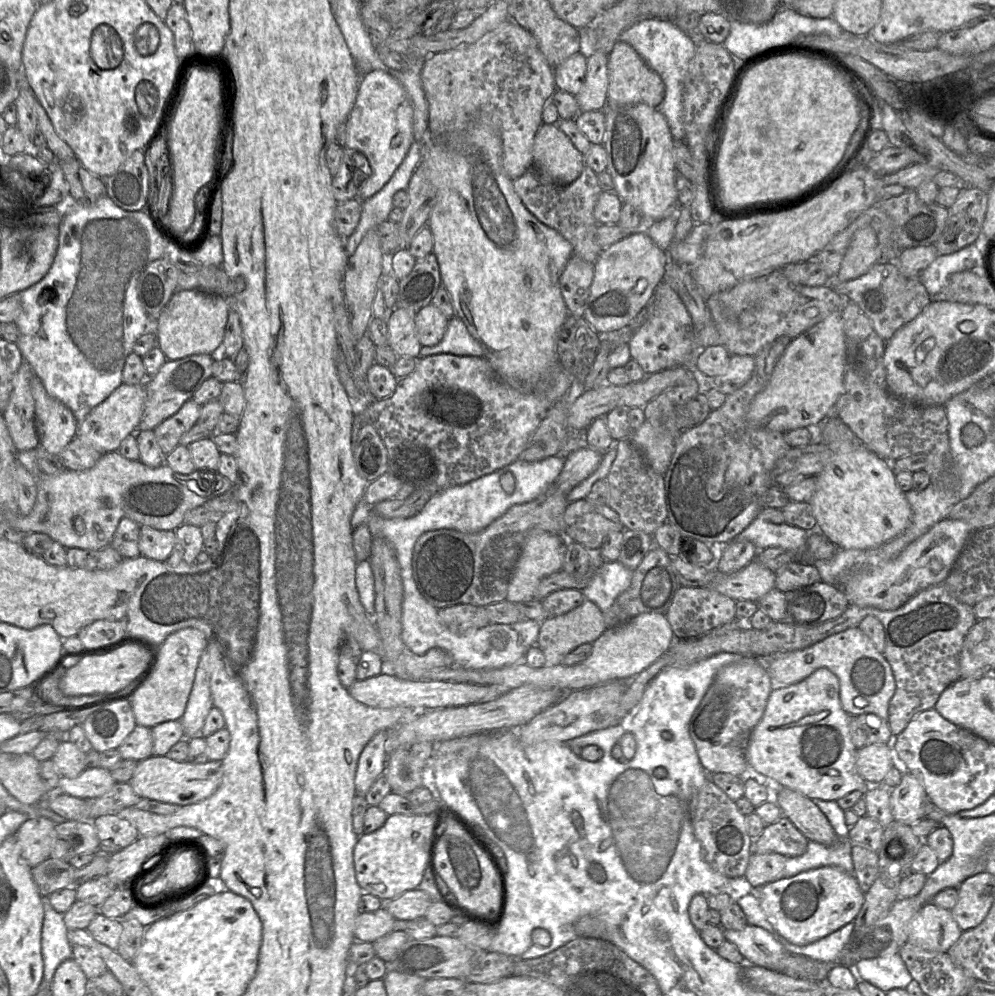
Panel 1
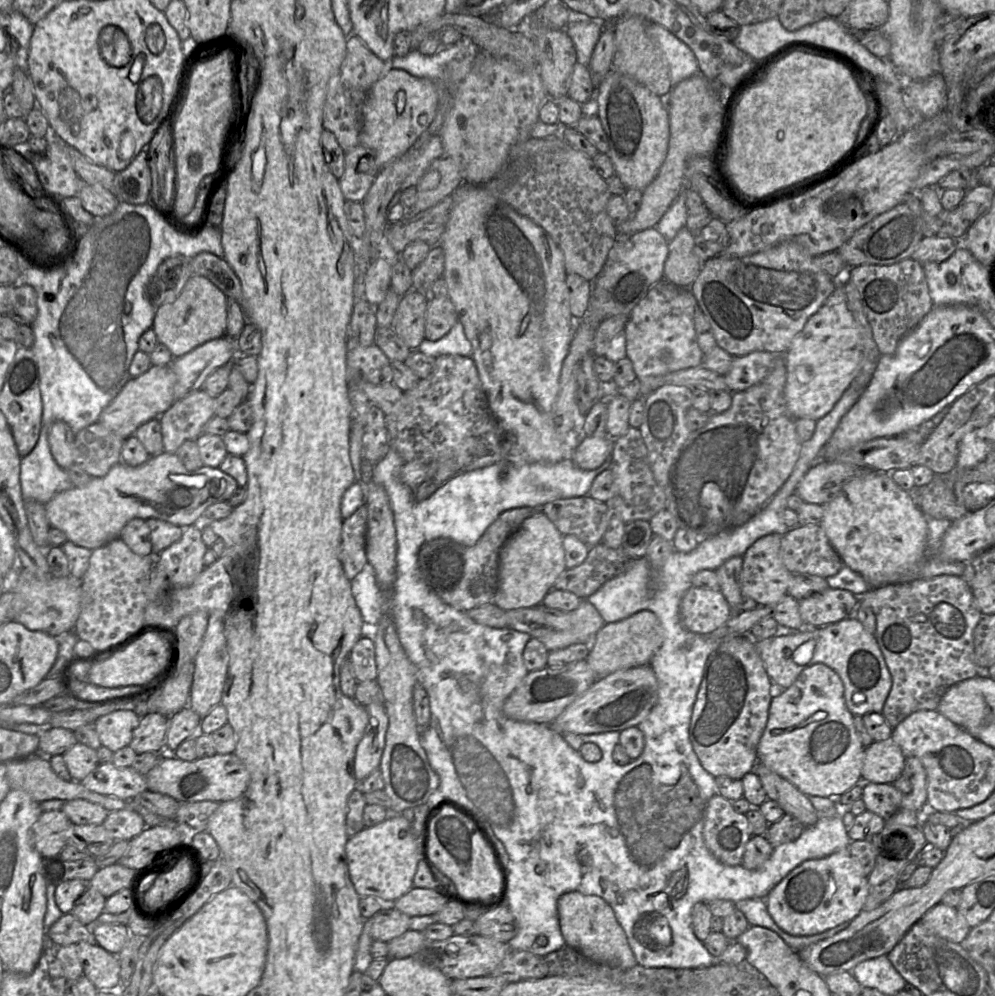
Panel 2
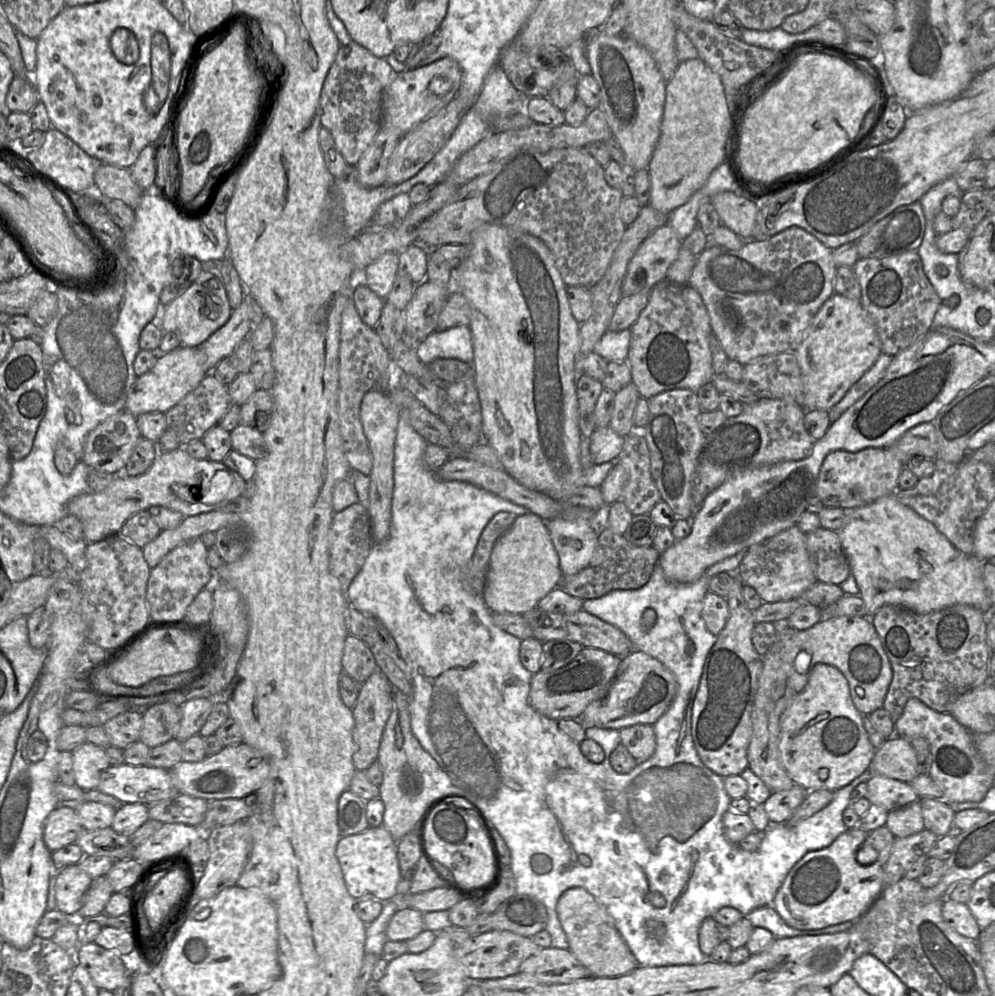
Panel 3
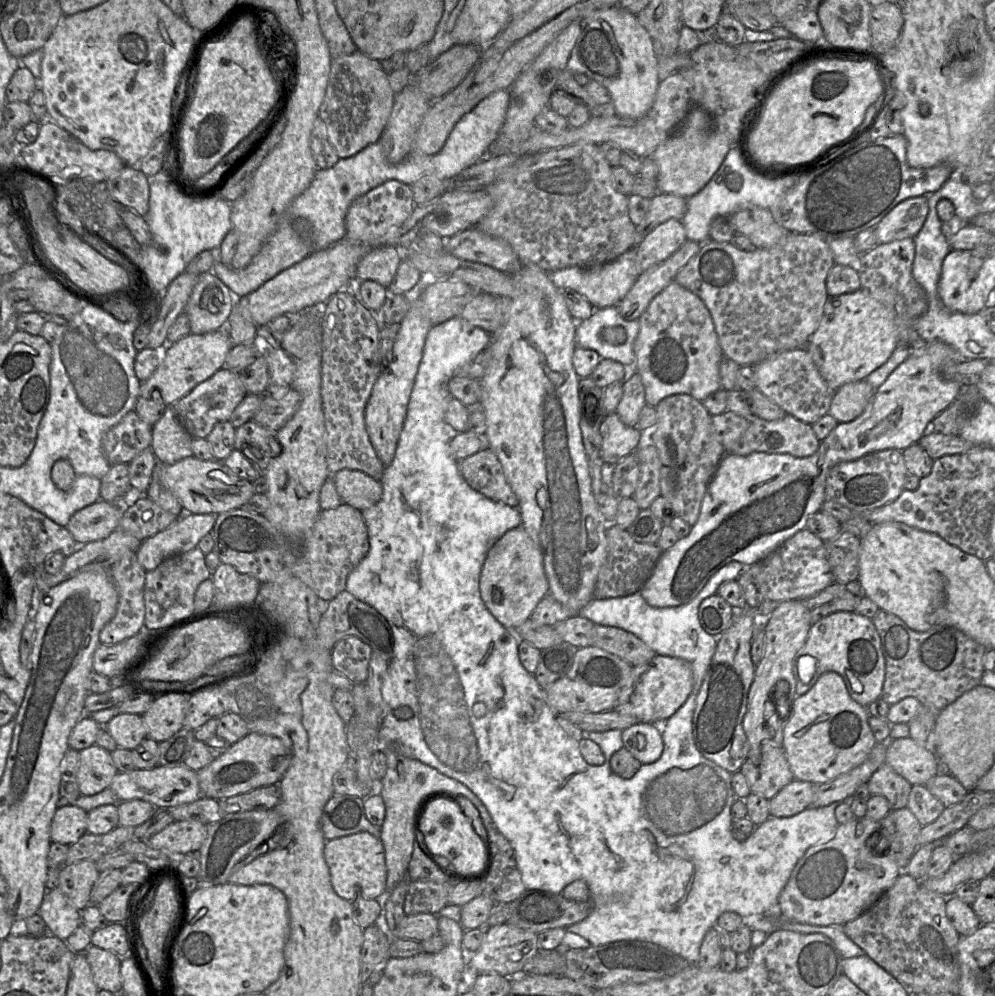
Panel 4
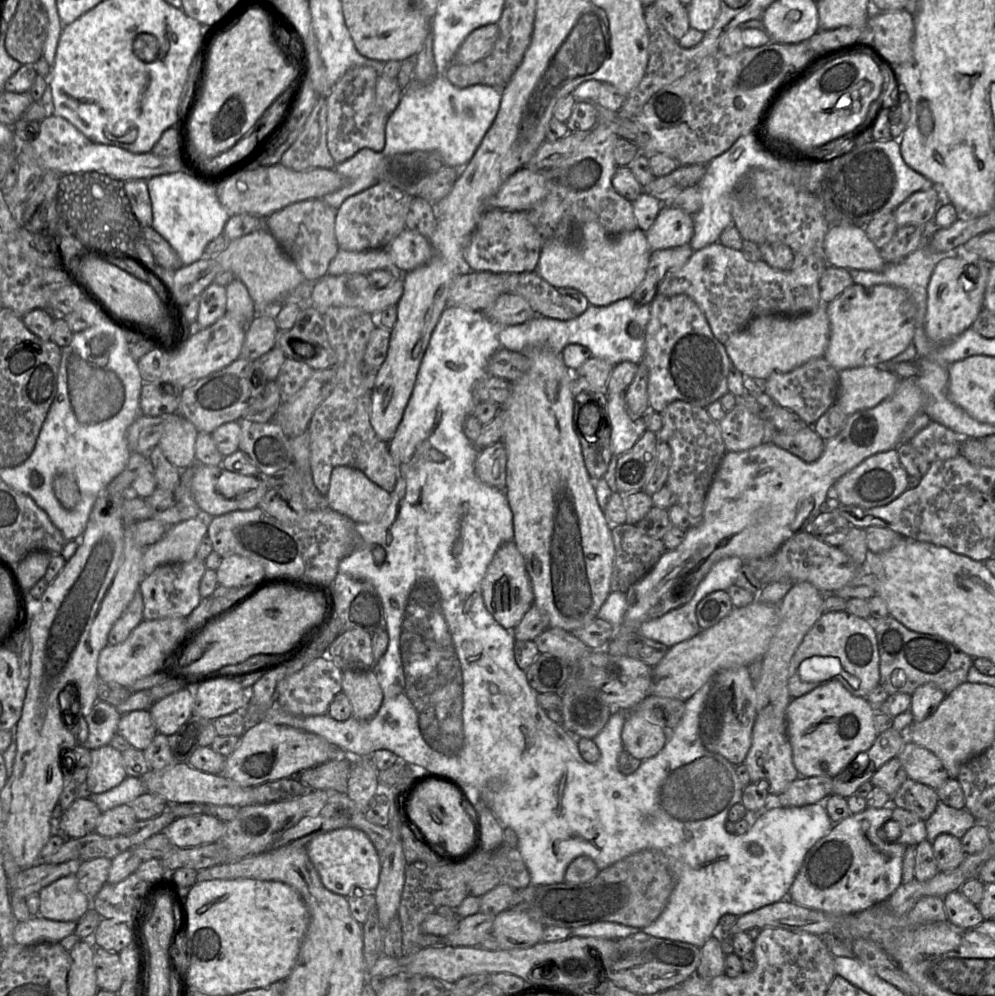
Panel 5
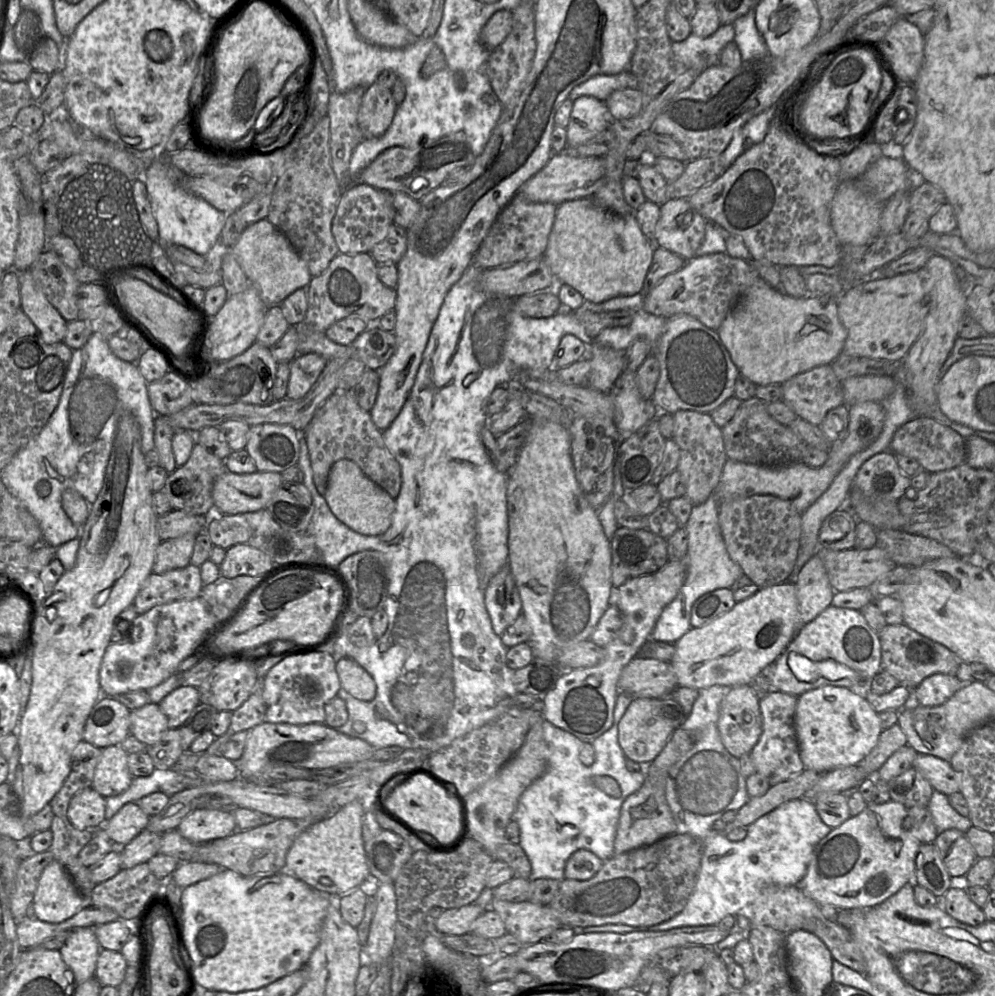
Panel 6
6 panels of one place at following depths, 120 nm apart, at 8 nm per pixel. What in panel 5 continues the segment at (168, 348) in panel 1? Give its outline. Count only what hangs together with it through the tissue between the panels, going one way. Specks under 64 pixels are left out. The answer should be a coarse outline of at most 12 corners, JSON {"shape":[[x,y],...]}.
{"shape":[[211,283],[198,296],[192,330],[226,313],[226,289]]}

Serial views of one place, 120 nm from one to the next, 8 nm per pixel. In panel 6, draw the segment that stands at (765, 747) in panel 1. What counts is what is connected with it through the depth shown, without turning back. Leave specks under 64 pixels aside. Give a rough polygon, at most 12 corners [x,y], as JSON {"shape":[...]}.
{"shape":[[862,692],[797,697],[805,769],[856,765],[882,732]]}

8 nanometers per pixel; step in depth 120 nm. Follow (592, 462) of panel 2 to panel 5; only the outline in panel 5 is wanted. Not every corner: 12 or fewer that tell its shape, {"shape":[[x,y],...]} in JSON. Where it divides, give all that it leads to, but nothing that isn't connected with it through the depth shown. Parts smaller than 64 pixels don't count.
{"shape":[[625,393],[607,395],[611,449],[619,457],[647,430],[632,419]]}

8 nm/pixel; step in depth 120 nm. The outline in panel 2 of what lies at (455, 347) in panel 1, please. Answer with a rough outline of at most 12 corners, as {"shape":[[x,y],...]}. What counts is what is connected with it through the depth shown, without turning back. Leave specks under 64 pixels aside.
{"shape":[[460,321],[441,339],[424,339],[417,350],[434,358],[448,354],[472,357]]}

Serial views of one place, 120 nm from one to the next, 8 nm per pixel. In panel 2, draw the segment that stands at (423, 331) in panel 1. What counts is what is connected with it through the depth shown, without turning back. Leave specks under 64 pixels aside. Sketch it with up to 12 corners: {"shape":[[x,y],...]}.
{"shape":[[448,296],[430,298],[425,339],[436,341],[458,322]]}

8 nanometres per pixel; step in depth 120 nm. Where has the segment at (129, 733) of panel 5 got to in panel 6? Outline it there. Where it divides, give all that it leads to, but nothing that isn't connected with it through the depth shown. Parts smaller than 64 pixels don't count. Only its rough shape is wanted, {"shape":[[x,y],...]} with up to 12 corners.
{"shape":[[159,704],[130,713],[130,734],[151,747],[169,729]]}

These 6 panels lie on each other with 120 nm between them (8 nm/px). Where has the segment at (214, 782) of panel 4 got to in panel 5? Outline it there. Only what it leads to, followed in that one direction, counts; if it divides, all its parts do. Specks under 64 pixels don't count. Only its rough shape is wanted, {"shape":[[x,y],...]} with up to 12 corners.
{"shape":[[260,721],[221,774],[255,787],[345,754],[320,735]]}

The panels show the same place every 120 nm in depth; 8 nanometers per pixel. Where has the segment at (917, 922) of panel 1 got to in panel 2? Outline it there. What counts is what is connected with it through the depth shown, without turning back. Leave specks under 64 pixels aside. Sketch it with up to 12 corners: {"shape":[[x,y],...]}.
{"shape":[[943,903],[920,922],[958,944],[971,929],[957,908]]}

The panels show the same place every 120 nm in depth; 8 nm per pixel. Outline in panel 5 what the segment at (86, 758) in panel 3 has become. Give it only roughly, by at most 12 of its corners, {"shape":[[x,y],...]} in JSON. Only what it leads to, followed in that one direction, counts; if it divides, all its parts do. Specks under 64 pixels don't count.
{"shape":[[110,745],[91,751],[91,794],[126,777],[122,752]]}

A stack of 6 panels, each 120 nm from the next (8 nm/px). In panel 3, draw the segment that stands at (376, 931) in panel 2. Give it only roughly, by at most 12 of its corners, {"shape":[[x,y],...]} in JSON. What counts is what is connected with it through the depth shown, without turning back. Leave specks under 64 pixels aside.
{"shape":[[401,906],[390,919],[390,941],[408,941],[425,930],[421,911]]}

